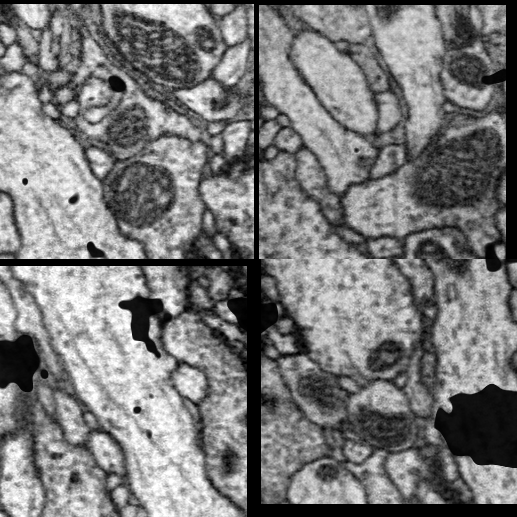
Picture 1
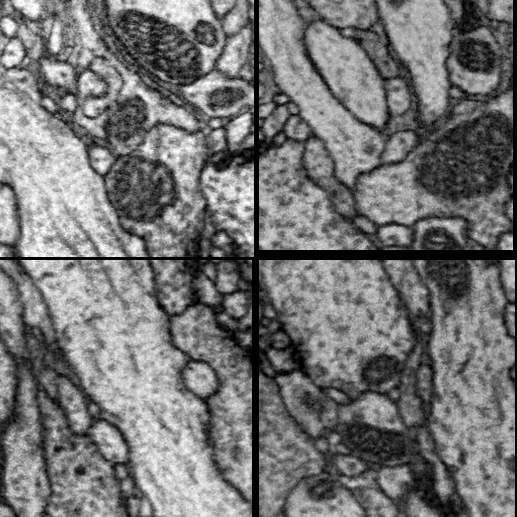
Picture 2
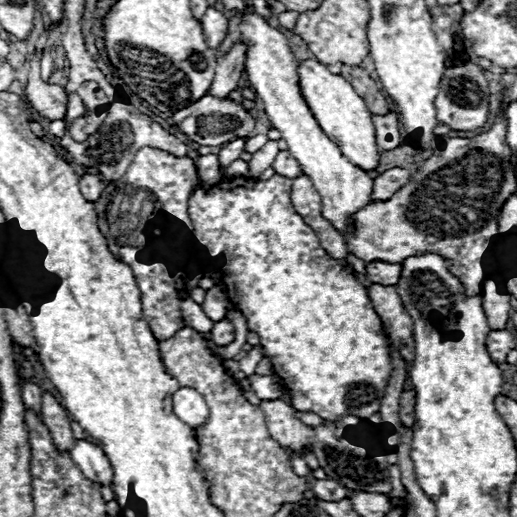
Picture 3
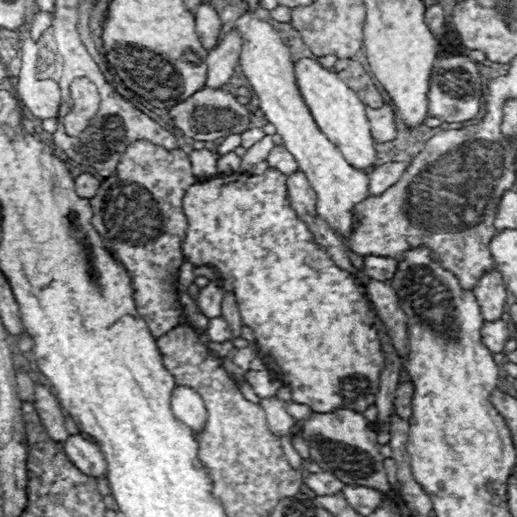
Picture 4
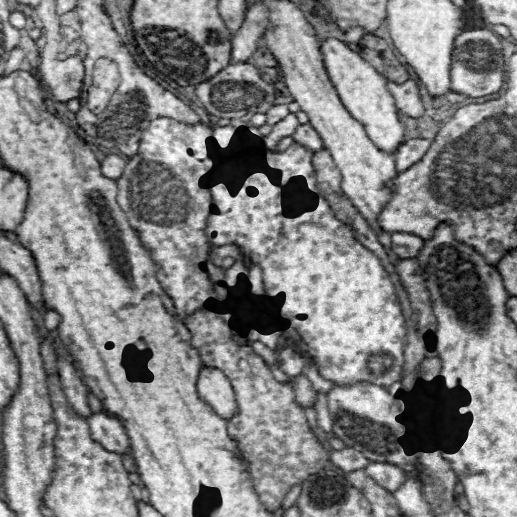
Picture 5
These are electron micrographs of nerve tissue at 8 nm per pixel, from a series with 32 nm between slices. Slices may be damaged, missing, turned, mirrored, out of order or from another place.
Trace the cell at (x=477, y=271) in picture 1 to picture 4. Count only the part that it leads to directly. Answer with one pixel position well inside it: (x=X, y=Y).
(x=461, y=452)

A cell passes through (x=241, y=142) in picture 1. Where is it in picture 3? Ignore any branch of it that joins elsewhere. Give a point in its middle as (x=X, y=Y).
(x=230, y=153)

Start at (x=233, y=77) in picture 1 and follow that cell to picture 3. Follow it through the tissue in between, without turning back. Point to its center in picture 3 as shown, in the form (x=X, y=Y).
(x=228, y=71)

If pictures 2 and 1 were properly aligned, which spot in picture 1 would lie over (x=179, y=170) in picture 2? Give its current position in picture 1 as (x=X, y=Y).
(x=179, y=175)

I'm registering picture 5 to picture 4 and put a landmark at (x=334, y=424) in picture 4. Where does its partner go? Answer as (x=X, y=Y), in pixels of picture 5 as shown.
(x=360, y=401)

